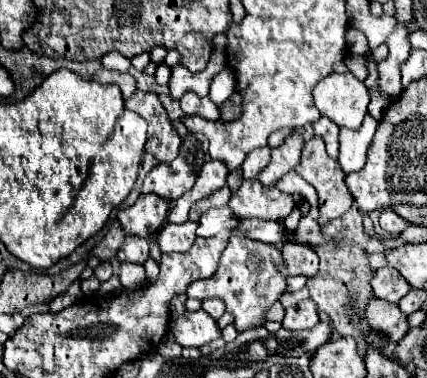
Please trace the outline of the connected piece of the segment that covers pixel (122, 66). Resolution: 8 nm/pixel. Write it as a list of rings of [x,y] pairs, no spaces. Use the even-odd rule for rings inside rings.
[[[109,52],[109,54],[105,54],[103,56],[103,66],[107,68],[107,70],[117,70],[117,72],[127,72],[129,68],[131,68],[131,62],[129,62],[129,58],[125,58],[123,54],[119,54],[119,52]]]

